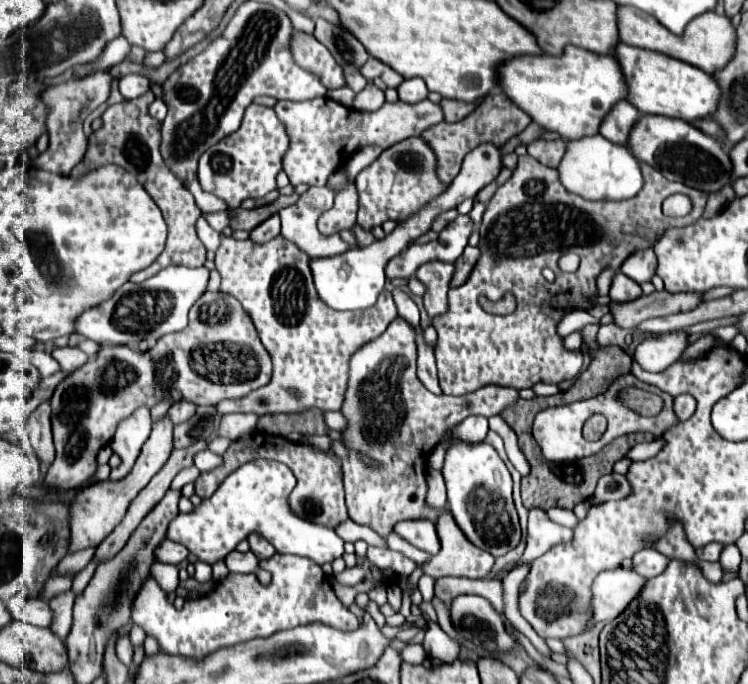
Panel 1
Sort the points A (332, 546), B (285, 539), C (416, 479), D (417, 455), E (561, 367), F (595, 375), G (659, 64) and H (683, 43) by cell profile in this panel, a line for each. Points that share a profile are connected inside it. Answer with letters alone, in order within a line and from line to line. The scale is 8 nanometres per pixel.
A B
C D
E
F
G
H

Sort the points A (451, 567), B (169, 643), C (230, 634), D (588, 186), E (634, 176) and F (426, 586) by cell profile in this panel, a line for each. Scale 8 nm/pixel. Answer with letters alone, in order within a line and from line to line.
A
B C
D E
F

